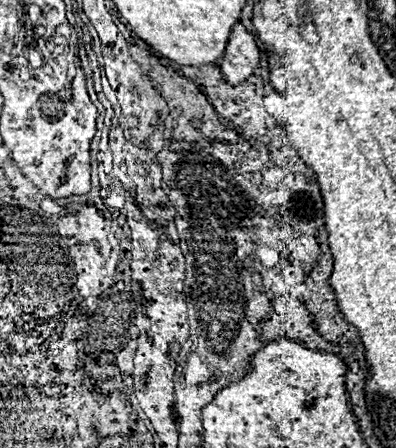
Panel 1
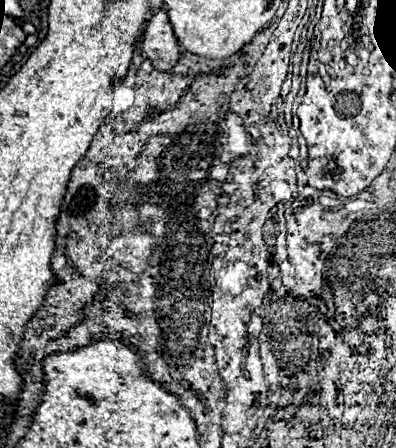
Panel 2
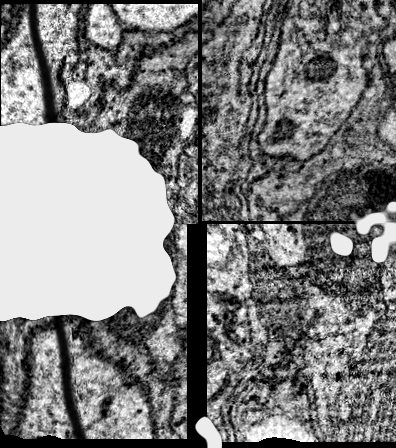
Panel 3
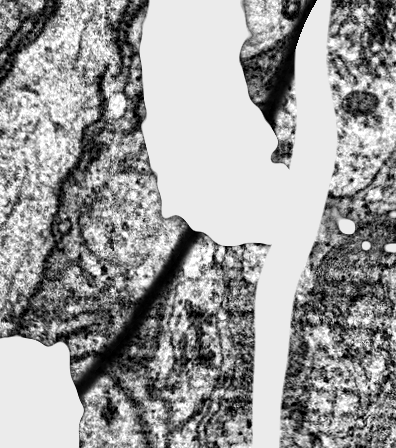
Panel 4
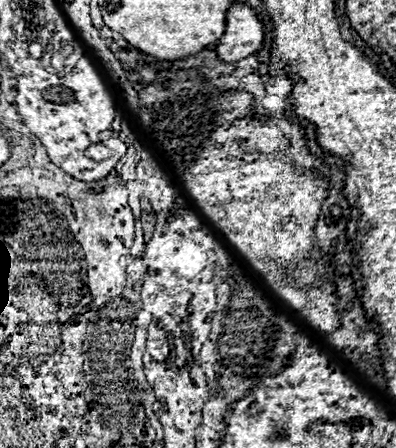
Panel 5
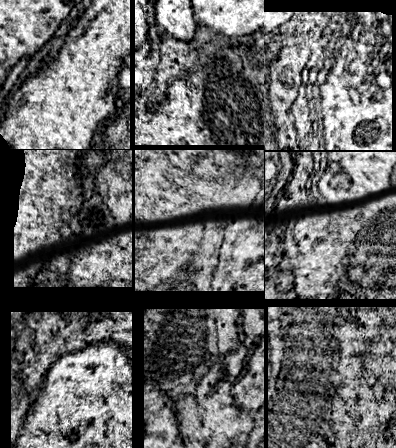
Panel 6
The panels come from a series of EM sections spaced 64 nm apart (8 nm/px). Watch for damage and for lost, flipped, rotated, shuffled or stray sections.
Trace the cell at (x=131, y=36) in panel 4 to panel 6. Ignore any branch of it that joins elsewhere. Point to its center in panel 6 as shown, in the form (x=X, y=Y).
(x=174, y=12)

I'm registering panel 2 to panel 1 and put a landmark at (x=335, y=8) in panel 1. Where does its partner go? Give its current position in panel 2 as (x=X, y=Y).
(x=75, y=7)

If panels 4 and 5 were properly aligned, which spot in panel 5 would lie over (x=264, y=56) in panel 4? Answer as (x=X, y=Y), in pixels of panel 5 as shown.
(x=138, y=59)

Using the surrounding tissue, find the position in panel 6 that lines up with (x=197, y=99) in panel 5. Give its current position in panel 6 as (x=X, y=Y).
(x=215, y=92)

